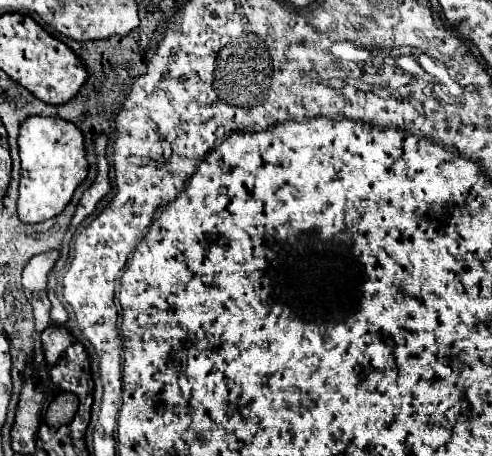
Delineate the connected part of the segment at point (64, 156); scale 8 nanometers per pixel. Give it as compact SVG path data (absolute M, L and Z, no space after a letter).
M34 115L24 119L24 123L20 125L20 135L18 135L18 155L20 155L20 185L18 185L18 203L16 203L16 211L18 211L18 219L22 223L42 223L46 219L56 217L72 199L74 189L86 179L88 175L88 163L84 159L84 137L80 133L80 129L60 117L42 117L42 115Z

